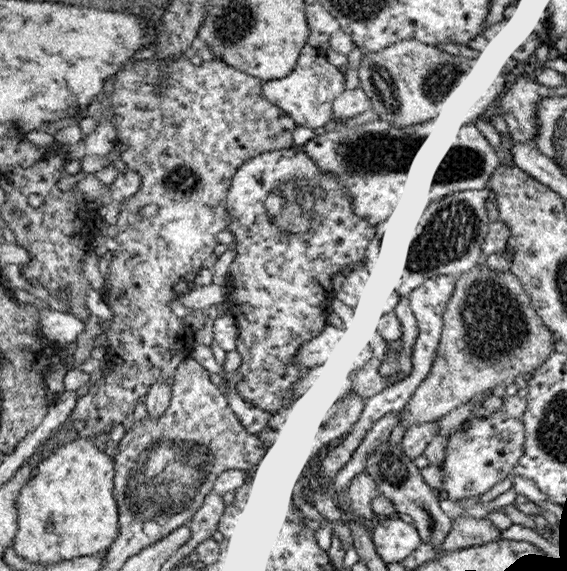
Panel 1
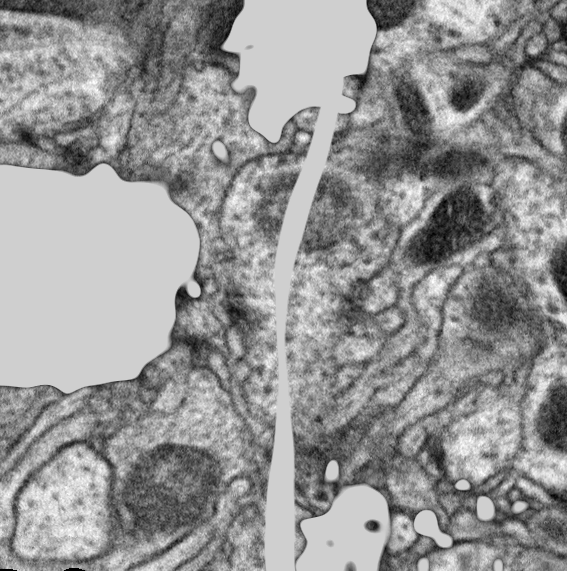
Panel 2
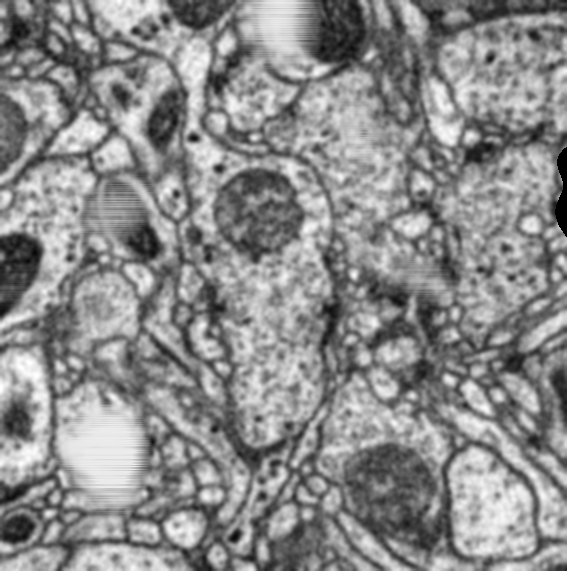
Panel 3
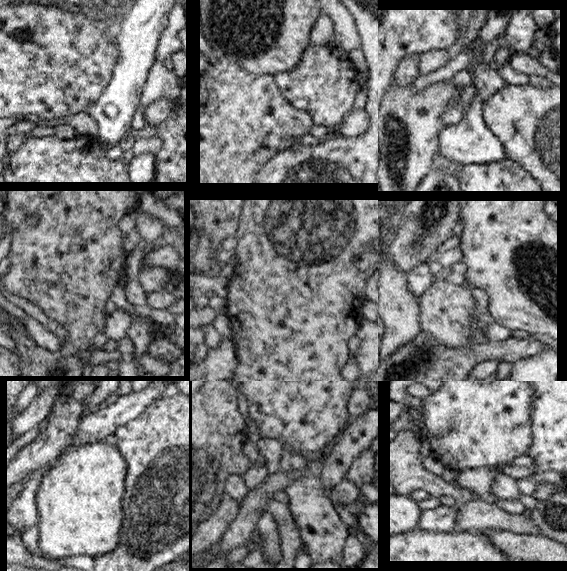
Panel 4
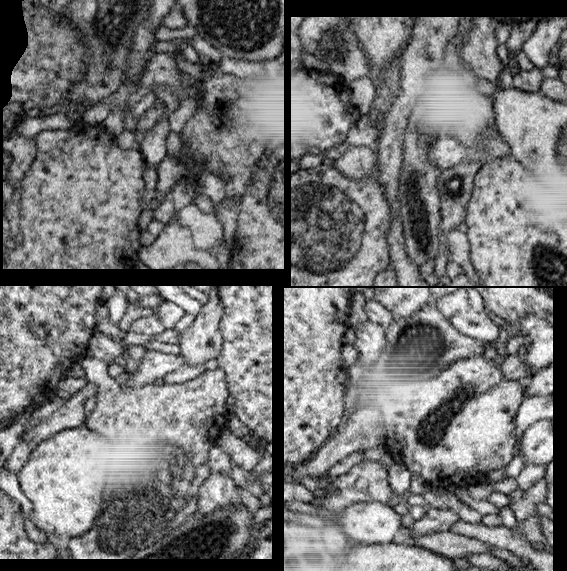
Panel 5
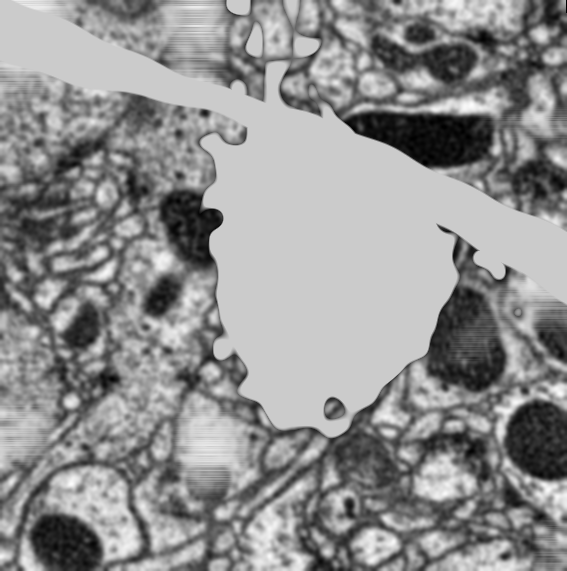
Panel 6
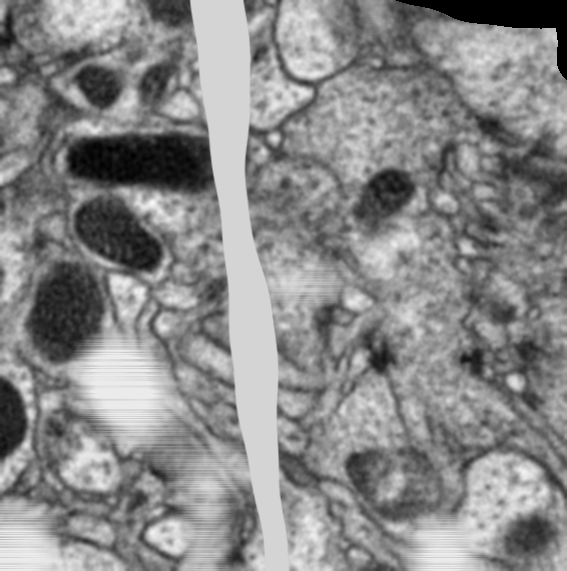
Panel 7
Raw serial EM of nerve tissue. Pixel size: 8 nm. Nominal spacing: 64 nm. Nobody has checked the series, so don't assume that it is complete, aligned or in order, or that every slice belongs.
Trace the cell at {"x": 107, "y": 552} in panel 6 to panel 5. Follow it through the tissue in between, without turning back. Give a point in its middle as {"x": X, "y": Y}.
{"x": 64, "y": 477}

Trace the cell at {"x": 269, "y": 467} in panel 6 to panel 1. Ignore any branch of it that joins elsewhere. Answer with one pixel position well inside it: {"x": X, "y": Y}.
{"x": 336, "y": 421}

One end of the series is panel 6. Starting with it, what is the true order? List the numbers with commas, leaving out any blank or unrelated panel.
6, 7, 1, 2, 3, 4, 5

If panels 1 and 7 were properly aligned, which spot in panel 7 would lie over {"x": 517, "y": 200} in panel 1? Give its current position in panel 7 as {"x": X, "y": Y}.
{"x": 38, "y": 197}

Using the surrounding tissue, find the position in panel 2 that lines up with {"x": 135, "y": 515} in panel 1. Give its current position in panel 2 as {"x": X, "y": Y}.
{"x": 139, "y": 522}

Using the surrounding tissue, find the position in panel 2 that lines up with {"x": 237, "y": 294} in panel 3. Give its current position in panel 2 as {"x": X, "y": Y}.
{"x": 336, "y": 295}

